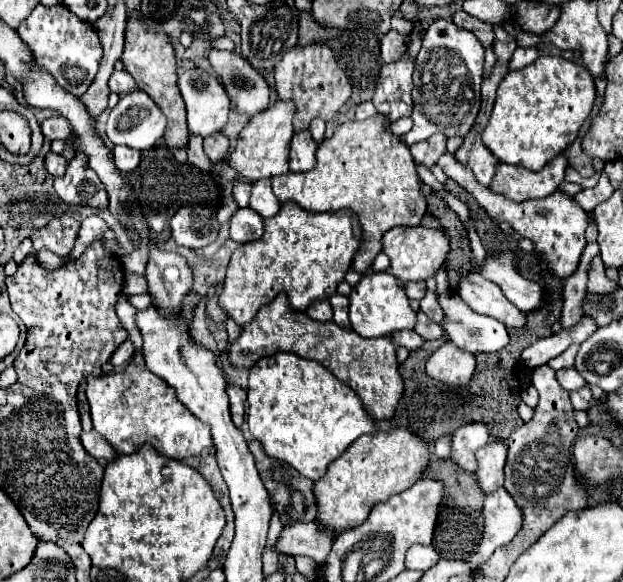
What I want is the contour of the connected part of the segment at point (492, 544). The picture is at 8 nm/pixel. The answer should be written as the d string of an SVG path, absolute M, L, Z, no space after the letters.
M505 488L495 490L483 504L483 540L471 556L471 564L479 566L497 550L507 546L521 528L521 512Z

